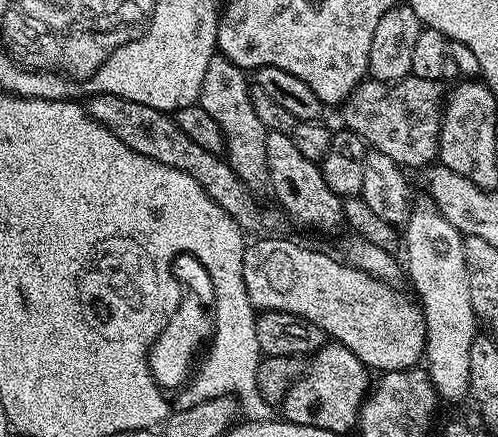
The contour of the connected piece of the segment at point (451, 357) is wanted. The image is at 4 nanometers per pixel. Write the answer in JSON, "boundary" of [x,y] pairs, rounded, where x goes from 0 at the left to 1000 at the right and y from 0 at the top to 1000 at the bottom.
{"boundary":[[[853,467],[825,478],[821,499],[811,510],[811,563],[815,554],[815,590],[811,588],[811,627],[831,652],[829,670],[847,703],[847,721],[855,735],[855,805],[851,844],[861,856],[871,899],[882,913],[912,920],[918,911],[934,913],[944,899],[940,879],[940,803],[948,796],[948,778],[962,762],[964,739],[952,723],[948,677],[940,677],[940,613],[932,595],[932,538],[908,522],[900,503],[869,469]]]}

